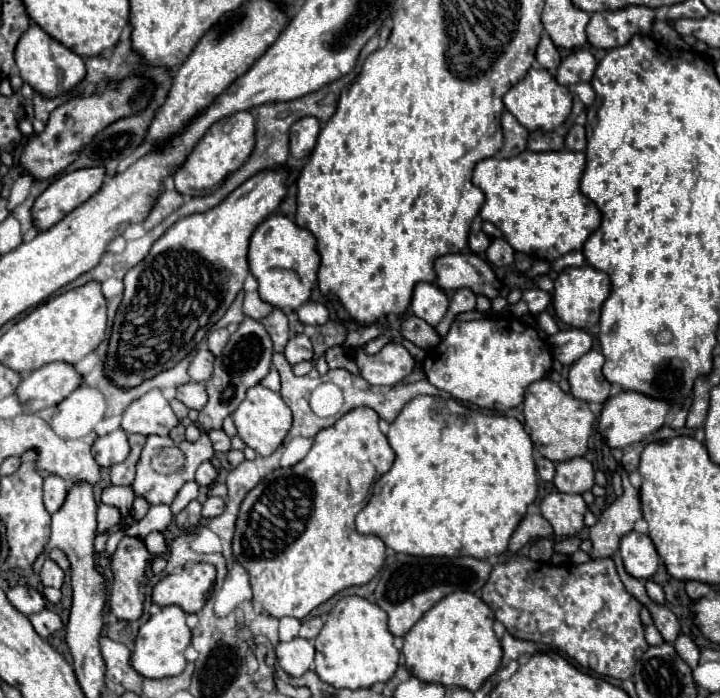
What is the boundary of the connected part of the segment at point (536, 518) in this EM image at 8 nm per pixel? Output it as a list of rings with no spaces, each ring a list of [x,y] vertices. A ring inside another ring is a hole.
[[[528,513],[520,521],[518,529],[514,531],[514,535],[510,539],[510,545],[508,545],[508,551],[516,553],[516,551],[520,551],[526,545],[528,539],[532,539],[532,537],[550,537],[552,533],[554,531],[552,531],[550,523],[546,523],[546,519],[542,519],[540,513],[534,513],[534,515]]]

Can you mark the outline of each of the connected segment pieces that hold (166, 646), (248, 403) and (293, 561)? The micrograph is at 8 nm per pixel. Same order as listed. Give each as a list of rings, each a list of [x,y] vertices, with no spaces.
[[[178,605],[164,607],[158,615],[152,615],[142,627],[134,641],[134,653],[132,653],[132,667],[150,679],[162,679],[162,677],[174,677],[180,675],[186,667],[184,651],[192,641],[192,631],[186,625],[186,613]]]
[[[254,385],[248,389],[246,399],[240,403],[240,407],[232,413],[234,425],[238,429],[240,439],[252,447],[258,455],[272,455],[284,441],[286,433],[292,427],[292,413],[288,405],[282,401],[282,397],[262,385]]]
[[[356,407],[354,411],[348,411],[346,415],[342,415],[332,427],[326,427],[322,429],[316,437],[314,437],[314,445],[312,449],[306,453],[306,457],[296,463],[294,467],[288,467],[288,469],[276,469],[272,473],[272,479],[266,479],[262,483],[258,483],[248,495],[246,499],[242,501],[242,507],[240,507],[240,513],[238,513],[238,521],[236,521],[236,533],[234,533],[234,541],[232,541],[232,551],[234,555],[238,557],[238,561],[246,567],[246,571],[250,573],[250,585],[252,585],[252,591],[254,591],[254,601],[258,601],[262,605],[262,609],[266,613],[270,613],[272,617],[296,617],[296,619],[302,619],[306,617],[312,609],[316,609],[318,605],[322,605],[324,601],[328,601],[332,595],[336,595],[338,591],[346,589],[346,587],[354,587],[354,585],[366,585],[382,567],[384,559],[386,559],[386,543],[378,537],[378,535],[362,535],[356,531],[356,525],[354,525],[354,517],[360,513],[360,509],[366,507],[368,503],[368,497],[370,497],[370,491],[372,491],[372,485],[392,467],[394,463],[394,449],[390,447],[386,435],[380,431],[378,427],[380,419],[378,415],[374,415],[374,411],[370,411],[370,407]]]

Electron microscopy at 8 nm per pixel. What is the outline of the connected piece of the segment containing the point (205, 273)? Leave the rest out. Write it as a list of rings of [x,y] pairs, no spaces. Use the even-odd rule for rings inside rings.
[[[286,165],[278,171],[260,171],[258,175],[244,181],[234,189],[220,205],[206,213],[194,213],[182,217],[174,223],[150,249],[136,267],[132,267],[124,277],[124,299],[118,307],[108,357],[106,357],[106,375],[120,387],[134,387],[144,379],[154,377],[156,373],[174,367],[182,361],[216,325],[216,321],[228,311],[236,295],[242,291],[244,279],[250,273],[248,269],[248,243],[254,229],[272,215],[282,199],[286,197],[290,179],[286,179]]]

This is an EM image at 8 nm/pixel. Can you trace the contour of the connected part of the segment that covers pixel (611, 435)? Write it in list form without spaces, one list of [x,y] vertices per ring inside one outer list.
[[[622,391],[604,403],[604,409],[600,413],[600,431],[610,447],[624,449],[626,445],[638,443],[646,435],[658,431],[664,425],[668,411],[670,403],[662,403],[662,399],[650,399],[648,395],[638,395],[638,391]]]

